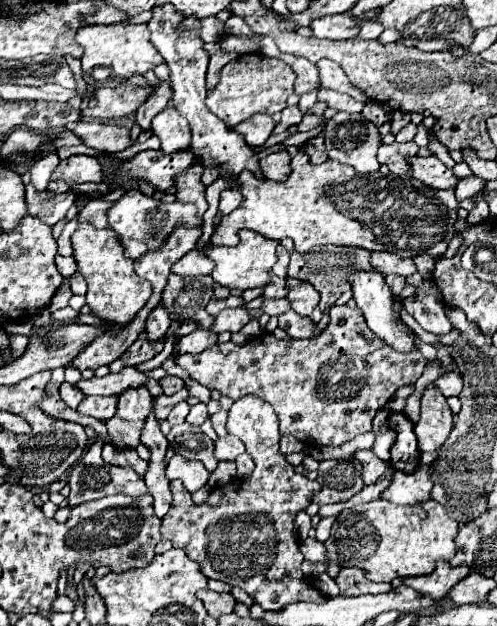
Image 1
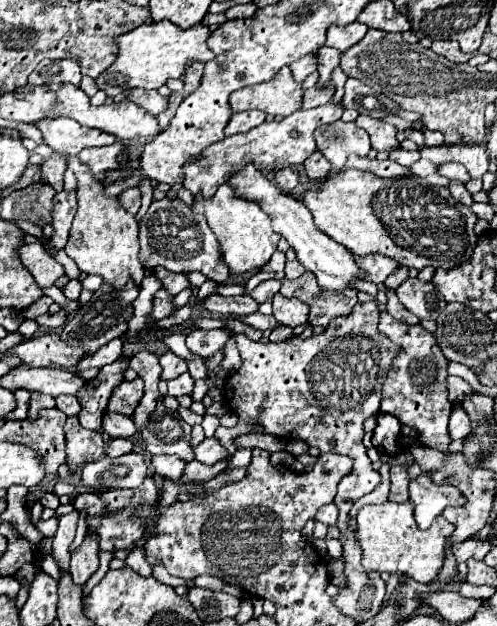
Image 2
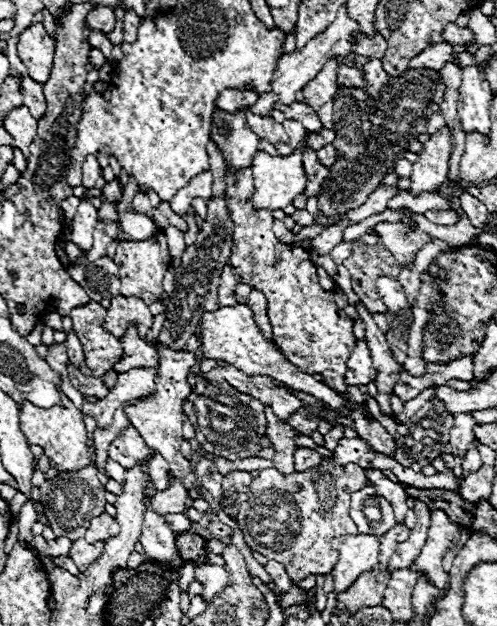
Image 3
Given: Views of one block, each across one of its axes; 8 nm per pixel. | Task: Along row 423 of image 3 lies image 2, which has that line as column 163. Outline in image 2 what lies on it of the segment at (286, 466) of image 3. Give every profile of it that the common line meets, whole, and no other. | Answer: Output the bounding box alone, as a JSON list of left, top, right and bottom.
[156,268,190,294]

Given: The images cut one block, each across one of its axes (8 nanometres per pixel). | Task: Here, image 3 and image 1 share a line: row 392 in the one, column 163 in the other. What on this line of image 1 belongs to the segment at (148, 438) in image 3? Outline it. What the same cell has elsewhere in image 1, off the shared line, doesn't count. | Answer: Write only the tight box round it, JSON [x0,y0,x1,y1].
[122,150,194,190]

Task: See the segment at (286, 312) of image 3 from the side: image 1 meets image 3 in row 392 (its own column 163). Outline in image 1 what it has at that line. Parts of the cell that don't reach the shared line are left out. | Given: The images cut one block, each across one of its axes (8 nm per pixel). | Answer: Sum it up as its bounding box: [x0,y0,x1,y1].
[110,332,164,372]

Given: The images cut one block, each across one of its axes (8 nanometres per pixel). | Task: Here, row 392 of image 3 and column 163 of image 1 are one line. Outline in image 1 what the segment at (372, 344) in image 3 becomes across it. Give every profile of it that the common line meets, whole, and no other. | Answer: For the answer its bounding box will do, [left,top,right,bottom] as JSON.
[160,376,184,396]

